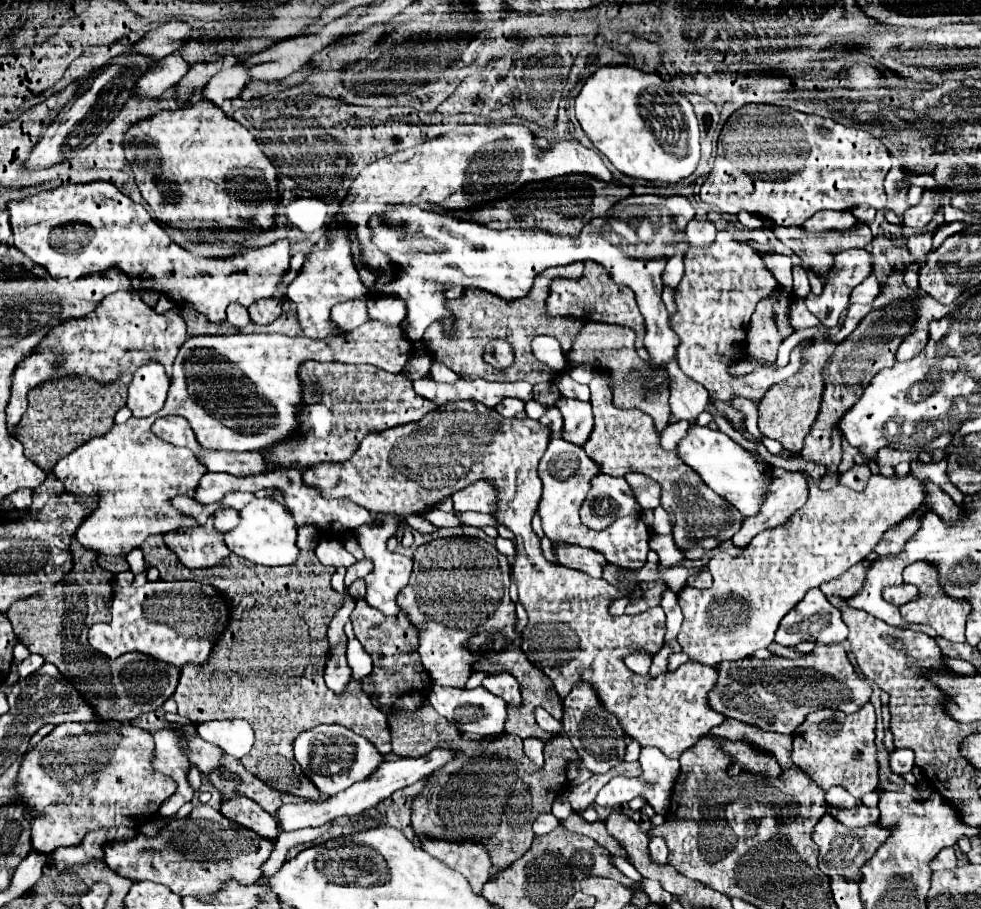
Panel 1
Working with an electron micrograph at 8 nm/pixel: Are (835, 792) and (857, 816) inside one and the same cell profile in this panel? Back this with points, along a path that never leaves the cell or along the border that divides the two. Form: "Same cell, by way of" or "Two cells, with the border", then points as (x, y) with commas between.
Two cells, with the border (828, 807), (834, 806), (837, 808), (852, 808), (857, 807), (861, 804)

